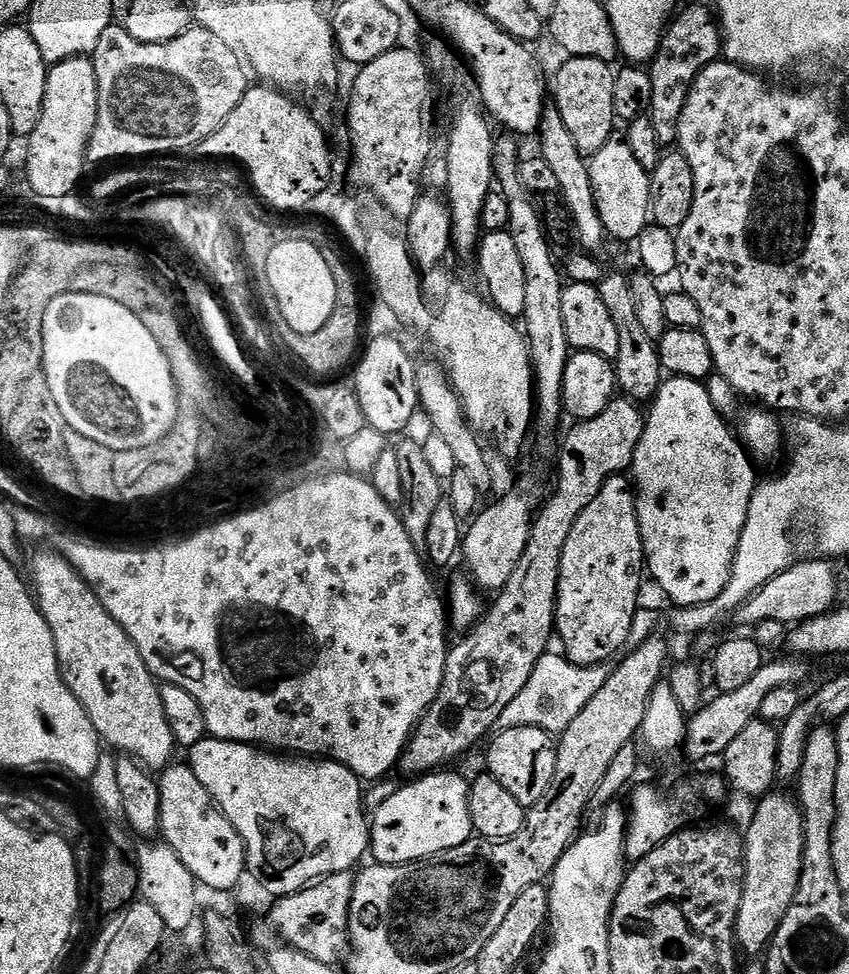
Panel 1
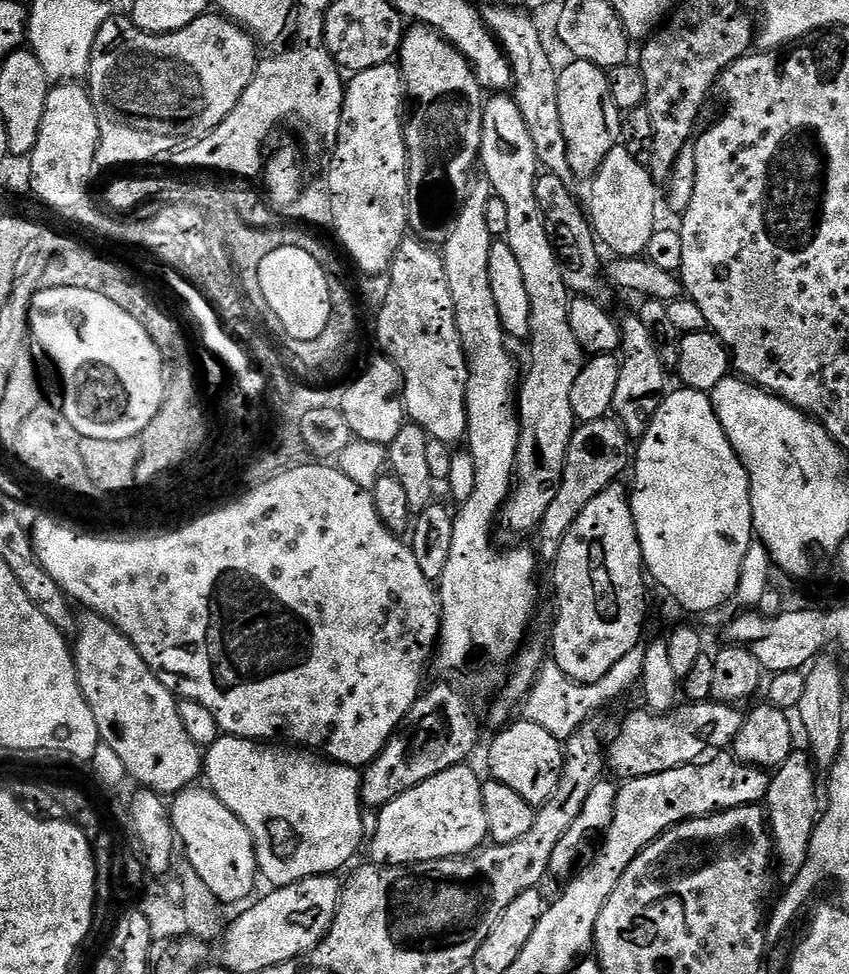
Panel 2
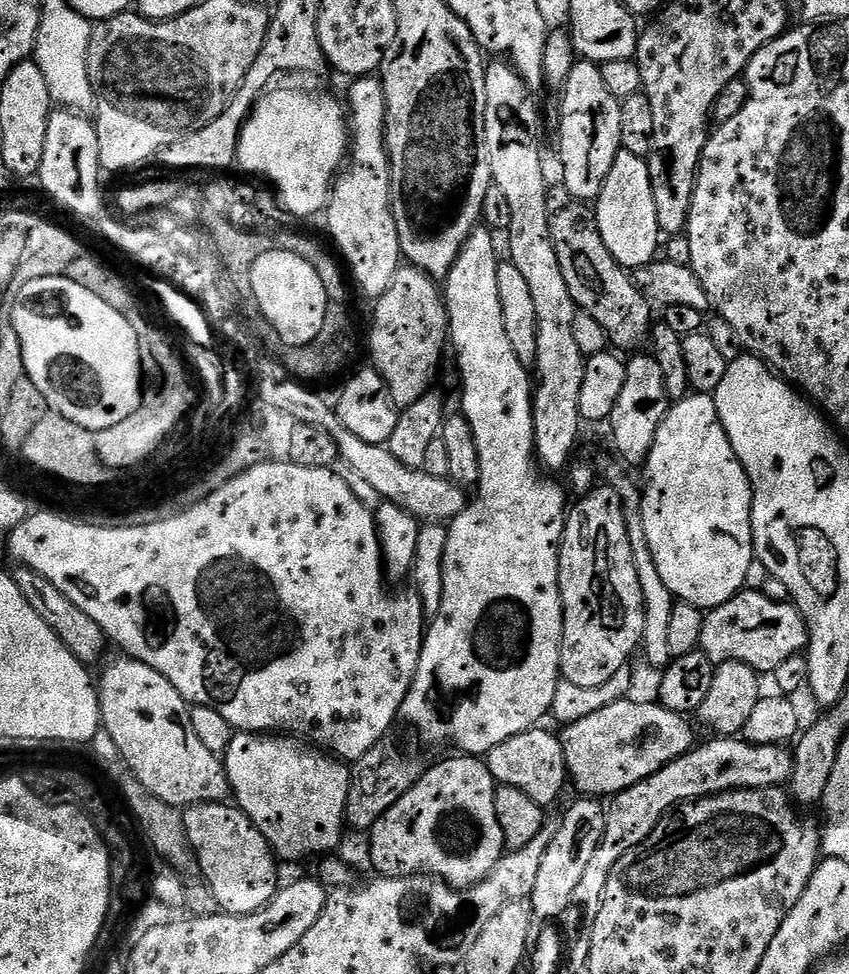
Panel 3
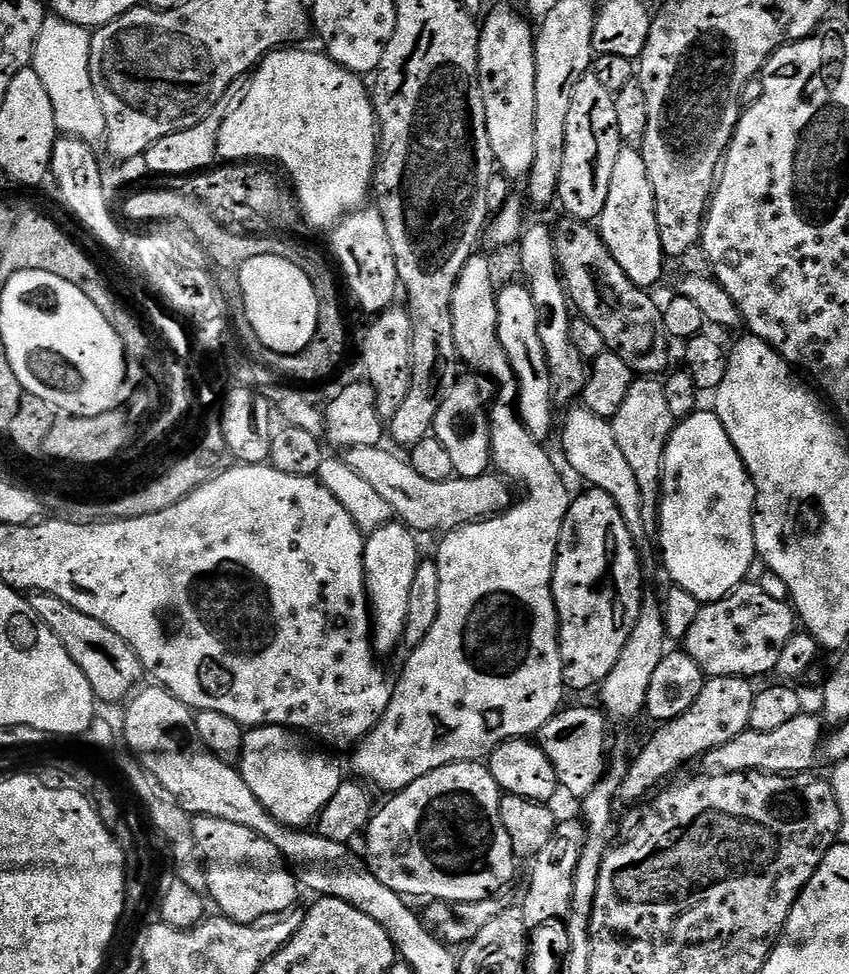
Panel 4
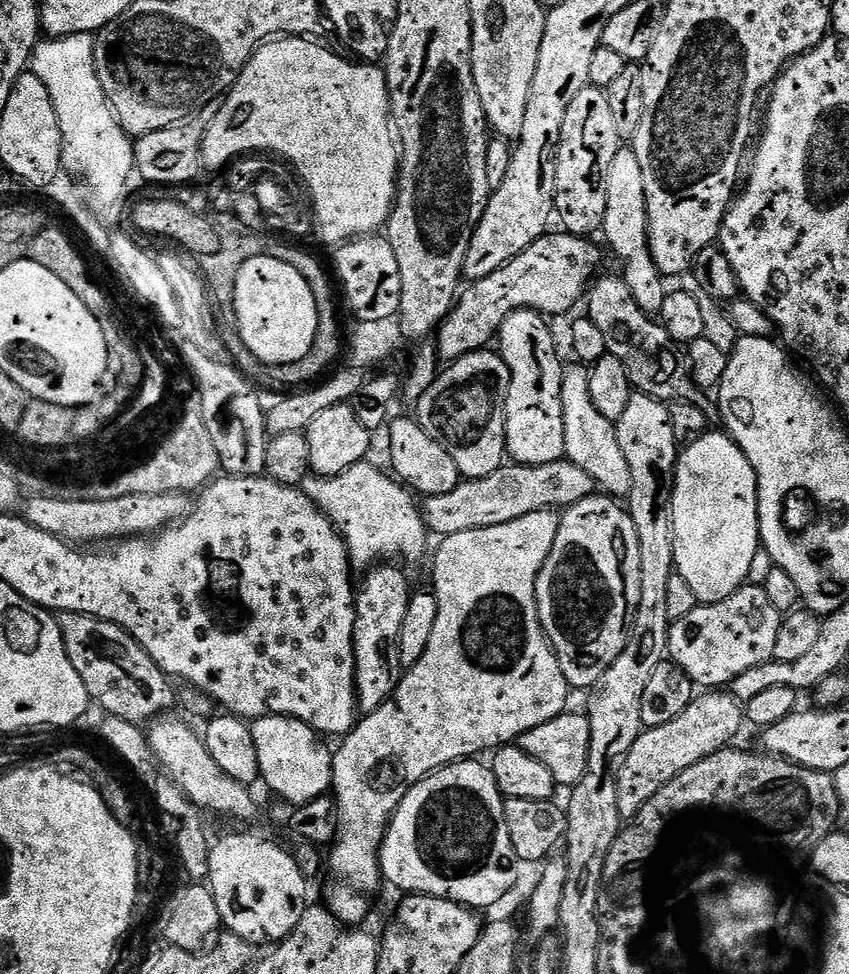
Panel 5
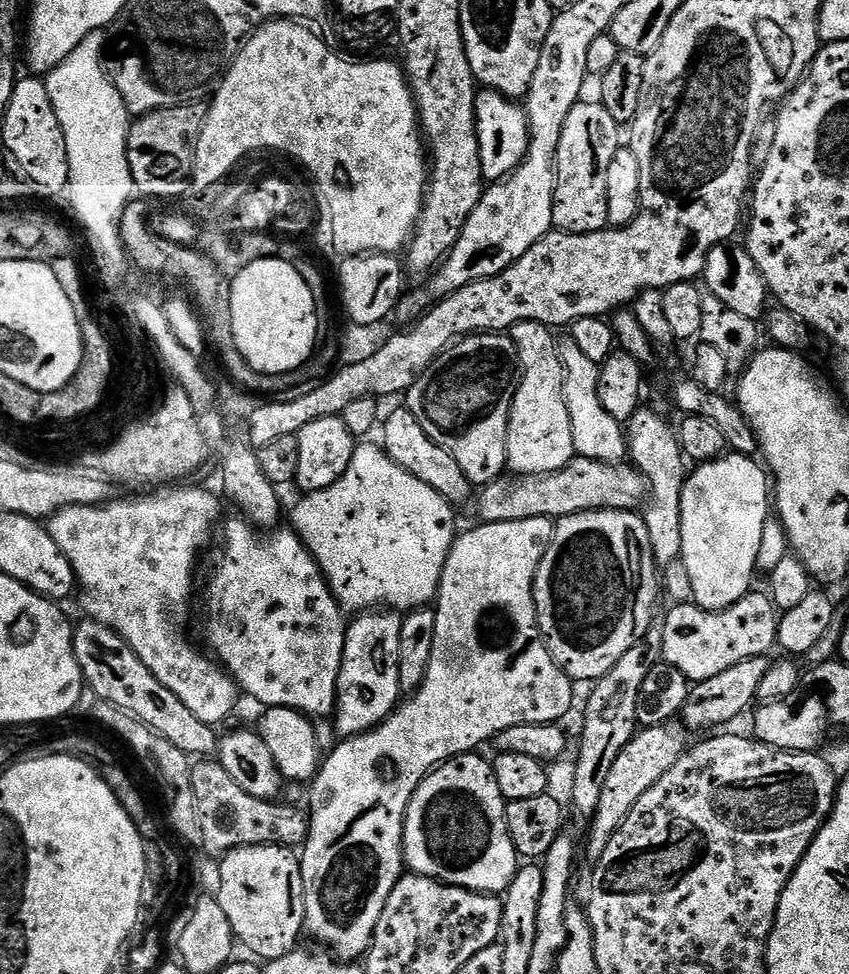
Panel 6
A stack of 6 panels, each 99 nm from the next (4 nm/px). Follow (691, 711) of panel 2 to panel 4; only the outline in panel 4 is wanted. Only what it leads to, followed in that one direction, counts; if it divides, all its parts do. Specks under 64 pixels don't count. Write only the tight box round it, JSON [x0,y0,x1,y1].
[538,707,610,798]

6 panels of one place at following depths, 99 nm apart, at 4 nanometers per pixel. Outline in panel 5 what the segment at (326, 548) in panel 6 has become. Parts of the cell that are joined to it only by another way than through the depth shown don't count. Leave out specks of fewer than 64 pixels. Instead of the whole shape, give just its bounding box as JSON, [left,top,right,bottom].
[302,463,430,565]

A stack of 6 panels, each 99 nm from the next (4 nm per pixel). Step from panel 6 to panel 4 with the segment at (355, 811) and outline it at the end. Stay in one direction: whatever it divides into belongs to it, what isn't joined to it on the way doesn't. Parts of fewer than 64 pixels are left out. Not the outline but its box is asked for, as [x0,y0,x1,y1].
[352,254,574,794]

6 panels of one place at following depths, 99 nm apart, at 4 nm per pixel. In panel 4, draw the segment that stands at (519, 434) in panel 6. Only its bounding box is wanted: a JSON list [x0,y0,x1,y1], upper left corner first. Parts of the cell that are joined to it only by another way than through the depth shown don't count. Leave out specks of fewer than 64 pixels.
[496,283,554,441]

